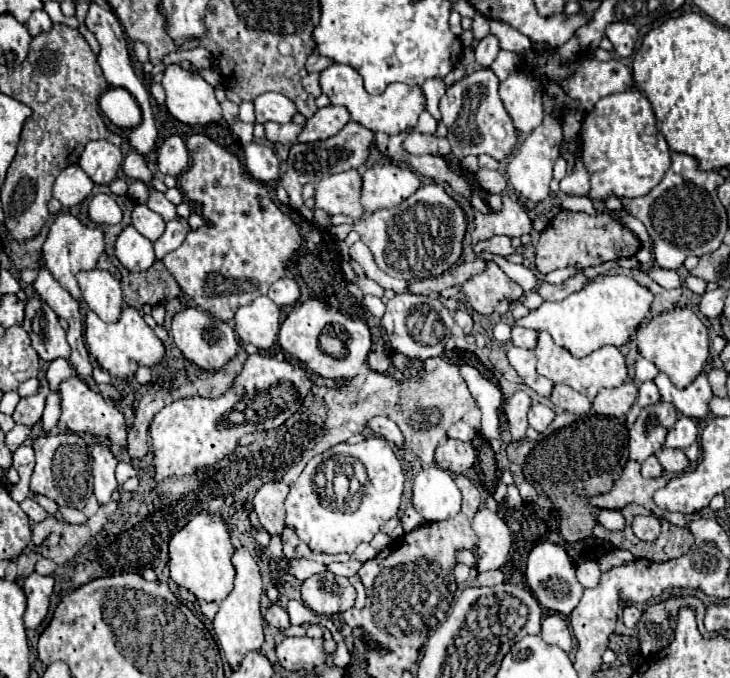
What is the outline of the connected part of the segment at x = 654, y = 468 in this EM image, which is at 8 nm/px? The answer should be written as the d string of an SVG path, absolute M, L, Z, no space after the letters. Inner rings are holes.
M652 455L652 457L648 457L644 463L642 463L642 475L646 477L646 479L654 479L654 477L660 477L664 473L664 469L662 469L662 465L660 465L660 461Z

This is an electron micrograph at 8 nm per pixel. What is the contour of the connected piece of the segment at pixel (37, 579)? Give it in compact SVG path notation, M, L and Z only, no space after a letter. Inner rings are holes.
M32 573L22 583L22 591L24 591L26 601L28 601L28 607L26 607L26 613L24 613L24 625L28 629L38 629L42 625L42 621L46 619L48 609L50 609L54 579Z

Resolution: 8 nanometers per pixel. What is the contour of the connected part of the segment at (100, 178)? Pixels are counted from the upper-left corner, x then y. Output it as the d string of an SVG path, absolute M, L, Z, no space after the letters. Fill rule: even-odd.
M106 139L90 141L84 147L84 153L78 161L78 165L84 169L84 173L94 181L94 183L110 183L116 179L120 167L122 167L124 155L120 147L112 145Z

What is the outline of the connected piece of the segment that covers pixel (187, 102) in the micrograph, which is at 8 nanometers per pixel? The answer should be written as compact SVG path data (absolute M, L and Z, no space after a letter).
M168 65L162 87L166 91L166 107L178 121L186 125L206 125L222 117L212 85L200 75L186 73L178 65Z

